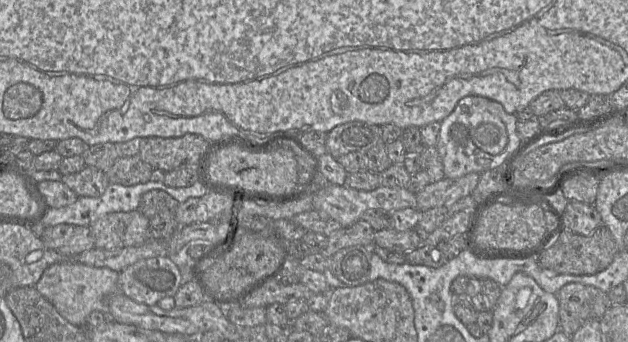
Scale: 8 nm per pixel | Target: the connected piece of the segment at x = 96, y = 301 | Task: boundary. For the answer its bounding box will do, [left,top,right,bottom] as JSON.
[35,262,118,326]

